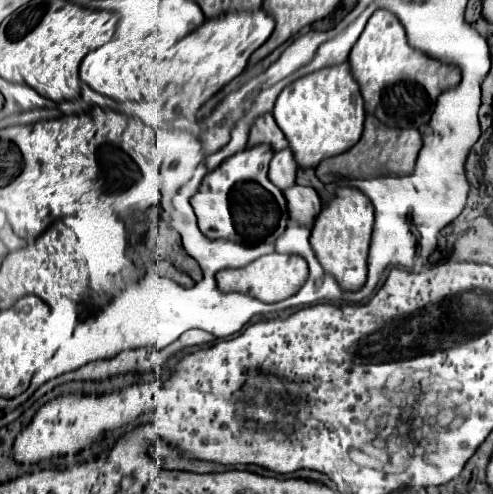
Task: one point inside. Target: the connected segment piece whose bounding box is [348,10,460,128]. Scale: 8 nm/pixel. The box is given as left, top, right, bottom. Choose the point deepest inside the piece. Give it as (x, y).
(399, 85)

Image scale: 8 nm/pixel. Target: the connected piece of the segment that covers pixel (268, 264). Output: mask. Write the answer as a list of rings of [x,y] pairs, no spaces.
[[[278,252],[260,256],[258,260],[250,262],[244,268],[220,270],[216,274],[218,290],[248,294],[248,296],[258,298],[262,302],[280,302],[280,300],[286,300],[288,296],[292,296],[294,292],[298,292],[302,288],[302,282],[306,282],[306,278],[308,278],[308,264],[306,264],[304,258],[290,256],[290,254],[278,254]]]

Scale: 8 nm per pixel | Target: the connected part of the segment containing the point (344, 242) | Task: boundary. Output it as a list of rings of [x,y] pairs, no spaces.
[[[342,186],[336,190],[336,196],[322,208],[312,226],[310,246],[322,268],[338,280],[342,290],[354,292],[366,284],[366,274],[368,274],[366,258],[368,258],[372,224],[374,224],[372,202],[358,188]]]

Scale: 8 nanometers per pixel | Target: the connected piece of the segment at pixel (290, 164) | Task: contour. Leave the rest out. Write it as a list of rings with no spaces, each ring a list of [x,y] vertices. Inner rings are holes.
[[[284,148],[284,150],[274,154],[274,158],[270,162],[268,178],[270,178],[270,182],[274,186],[278,186],[280,190],[286,190],[286,188],[290,188],[296,182],[296,170],[298,170],[298,166],[294,162],[292,150]]]

